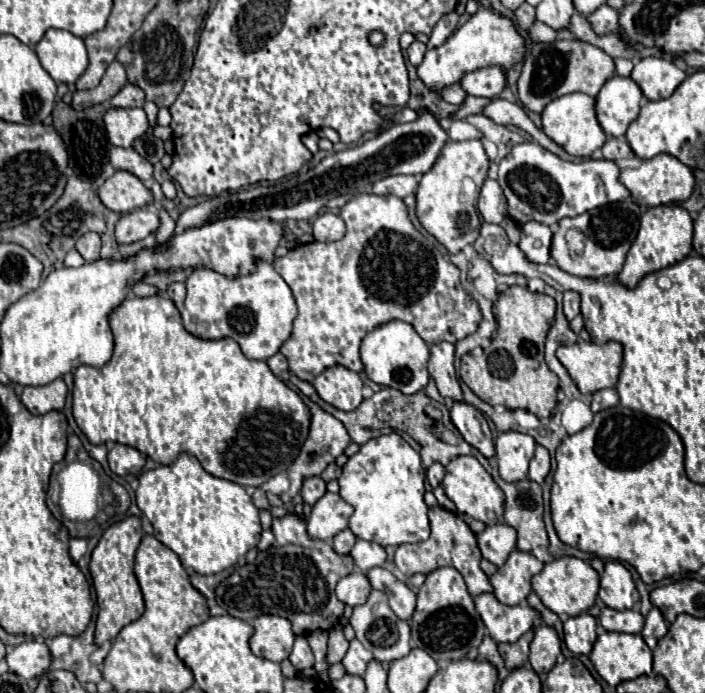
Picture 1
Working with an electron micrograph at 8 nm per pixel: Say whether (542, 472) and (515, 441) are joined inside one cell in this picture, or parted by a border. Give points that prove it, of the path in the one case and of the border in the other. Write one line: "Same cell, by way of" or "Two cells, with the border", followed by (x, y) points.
Two cells, with the border (528, 479), (529, 465), (532, 461), (532, 458), (534, 457), (537, 445)

